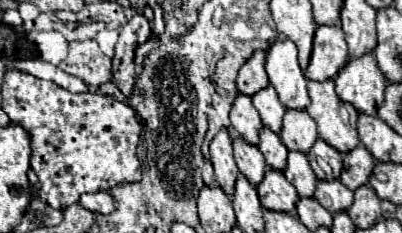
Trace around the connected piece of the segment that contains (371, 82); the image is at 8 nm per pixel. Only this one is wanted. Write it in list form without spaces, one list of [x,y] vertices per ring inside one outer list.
[[[372,53],[354,57],[336,77],[336,93],[344,103],[354,105],[358,113],[376,115],[378,107],[384,101],[386,79],[380,73]]]

